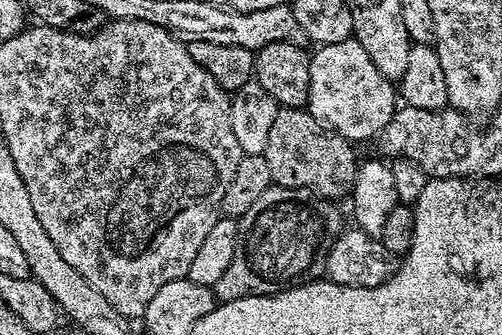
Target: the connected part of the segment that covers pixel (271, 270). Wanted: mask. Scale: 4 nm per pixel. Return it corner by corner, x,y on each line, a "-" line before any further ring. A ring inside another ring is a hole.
270,186
263,190
263,194
247,210
247,214
237,220
237,245
235,255
227,265
223,278
215,285
215,296
218,301
238,300
248,296
273,296
277,292
285,292
288,288
298,288
301,284
307,284
320,280
325,276
325,259
315,256
315,244
319,238
319,224
321,218
309,218
307,214
299,212
299,194
295,194
295,188
279,188

